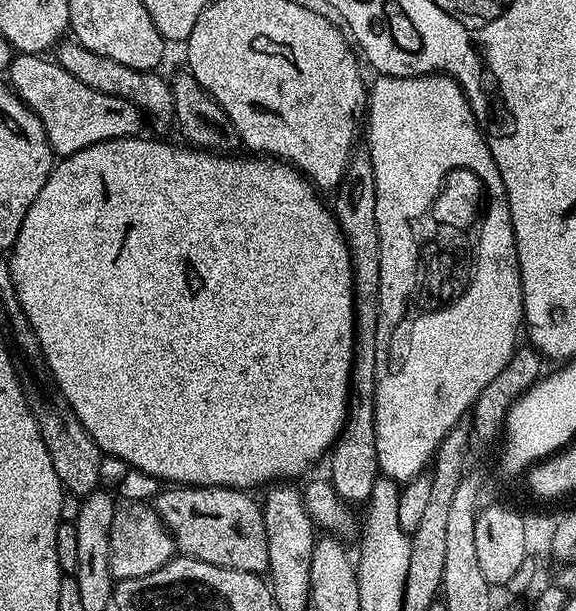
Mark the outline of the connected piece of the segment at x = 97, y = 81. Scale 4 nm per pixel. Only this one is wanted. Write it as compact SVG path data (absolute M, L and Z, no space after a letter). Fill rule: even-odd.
M74 41L60 42L54 48L53 58L56 63L61 65L61 69L73 73L73 77L77 77L77 81L85 81L85 85L89 85L89 89L97 89L101 93L109 93L113 97L125 97L125 101L137 105L140 111L148 116L156 115L163 123L172 122L175 102L171 84L166 78L163 80L159 73L129 69L129 65L121 65L121 61L113 61L113 57L101 57Z

